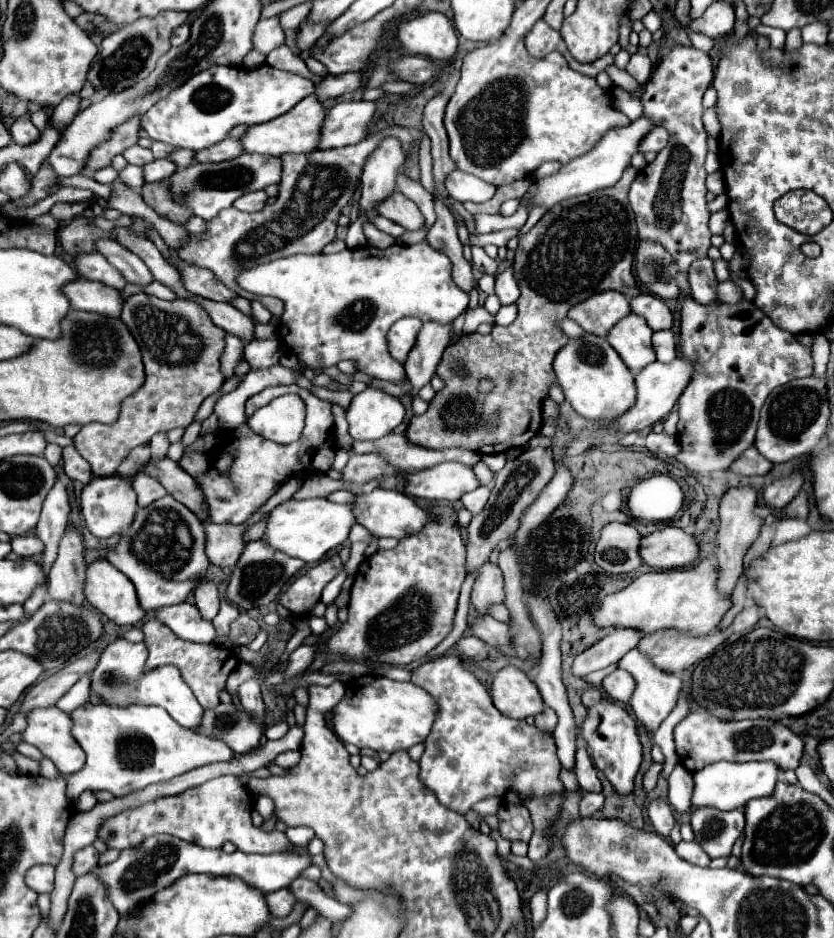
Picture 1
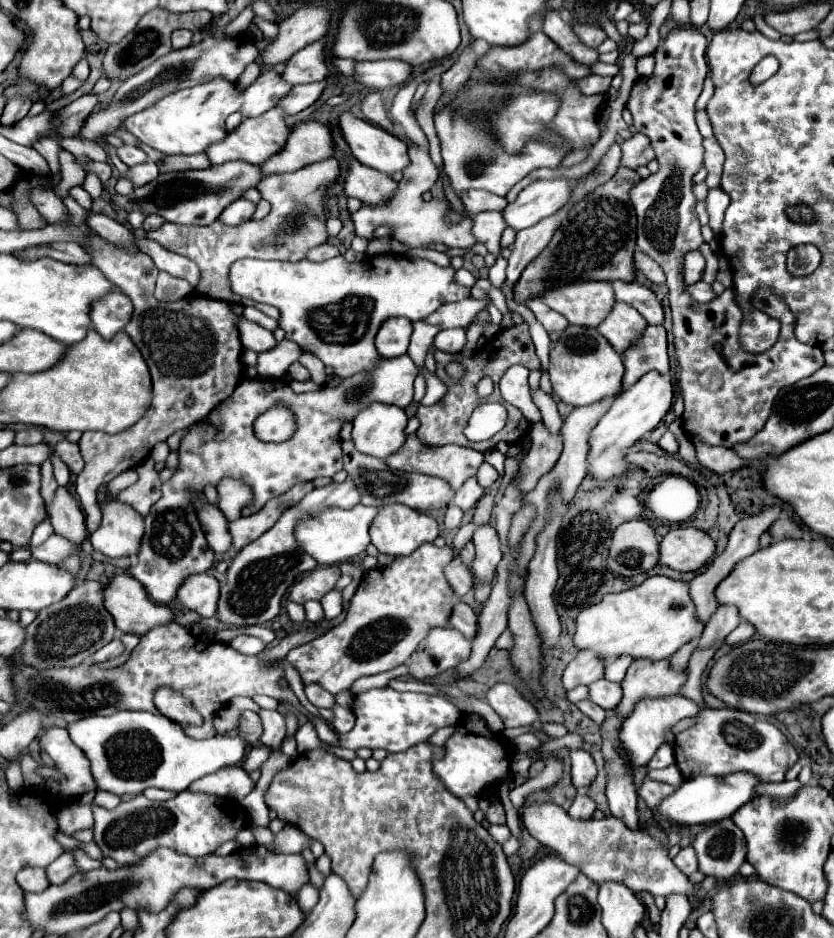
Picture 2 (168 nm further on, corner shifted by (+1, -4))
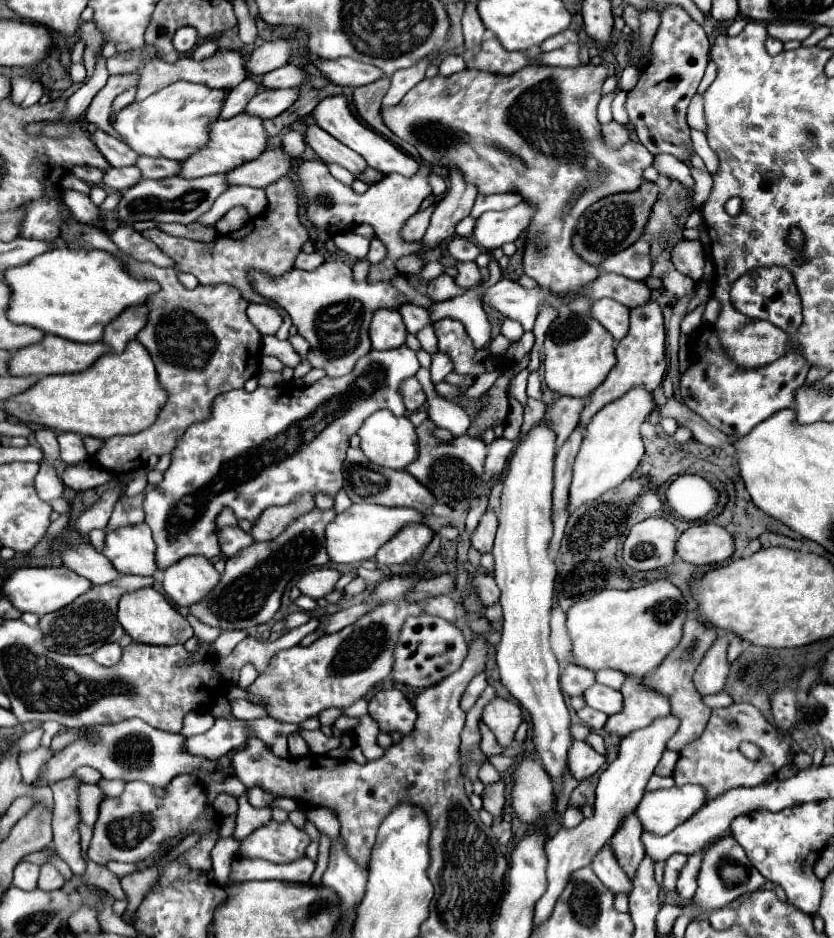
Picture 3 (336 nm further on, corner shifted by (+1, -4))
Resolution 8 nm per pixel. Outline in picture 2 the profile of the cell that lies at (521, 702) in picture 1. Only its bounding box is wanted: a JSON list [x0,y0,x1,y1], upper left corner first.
[488,683,538,727]

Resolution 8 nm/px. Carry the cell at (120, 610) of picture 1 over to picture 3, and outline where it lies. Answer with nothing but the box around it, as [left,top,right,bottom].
[118,587,194,645]

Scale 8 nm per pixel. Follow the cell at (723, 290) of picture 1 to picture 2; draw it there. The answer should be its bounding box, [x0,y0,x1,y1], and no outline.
[686,281,716,303]

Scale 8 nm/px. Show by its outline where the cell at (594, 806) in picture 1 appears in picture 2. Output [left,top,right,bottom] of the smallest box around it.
[568,791,596,819]

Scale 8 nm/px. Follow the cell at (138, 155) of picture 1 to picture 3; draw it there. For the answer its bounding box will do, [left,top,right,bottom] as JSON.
[94,131,138,167]

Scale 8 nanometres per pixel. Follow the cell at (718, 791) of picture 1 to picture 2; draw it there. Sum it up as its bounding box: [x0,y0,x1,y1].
[656,773,760,825]

